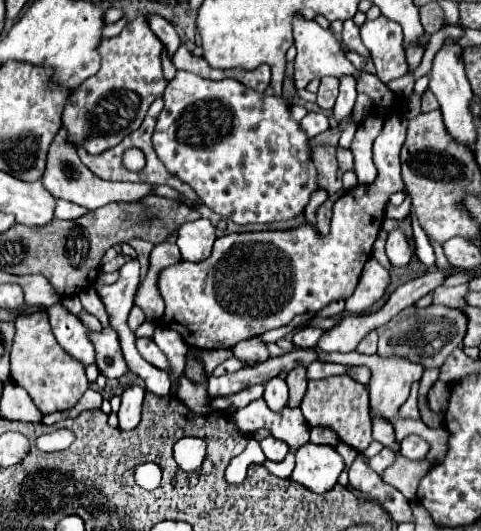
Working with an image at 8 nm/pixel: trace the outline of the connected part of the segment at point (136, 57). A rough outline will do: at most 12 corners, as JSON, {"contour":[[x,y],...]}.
{"contour":[[147,16],[105,38],[101,70],[63,112],[67,142],[101,154],[167,86]]}

